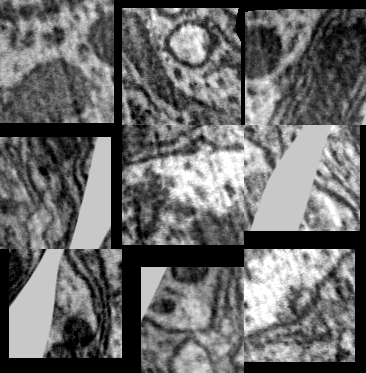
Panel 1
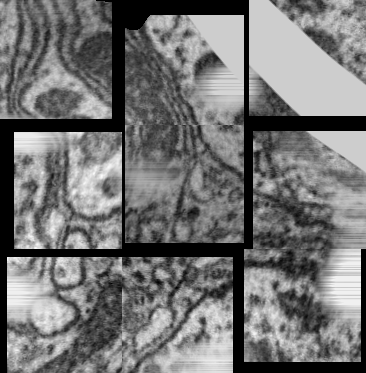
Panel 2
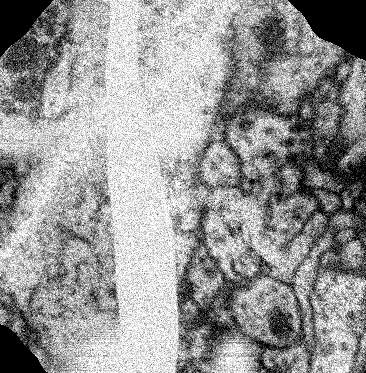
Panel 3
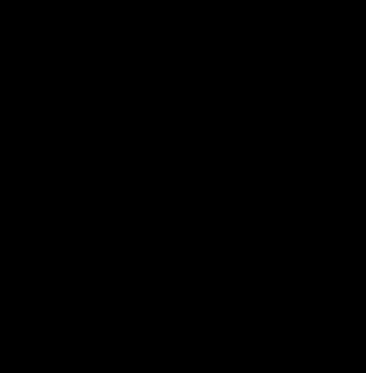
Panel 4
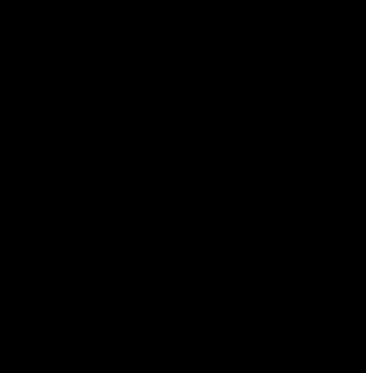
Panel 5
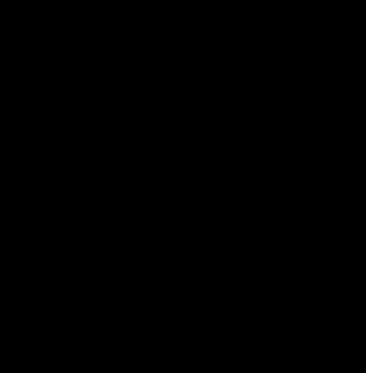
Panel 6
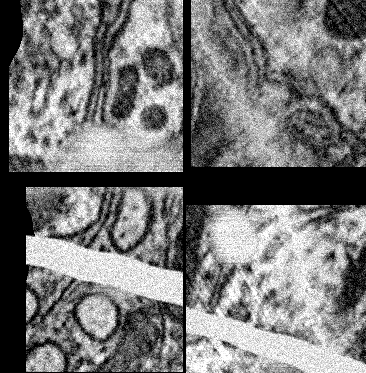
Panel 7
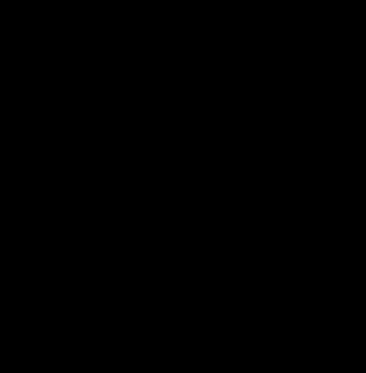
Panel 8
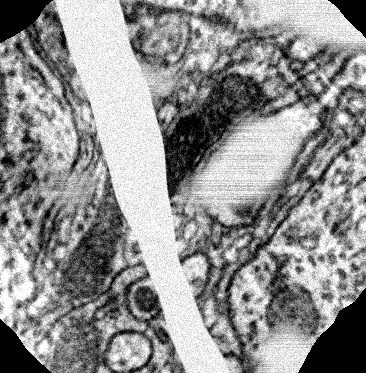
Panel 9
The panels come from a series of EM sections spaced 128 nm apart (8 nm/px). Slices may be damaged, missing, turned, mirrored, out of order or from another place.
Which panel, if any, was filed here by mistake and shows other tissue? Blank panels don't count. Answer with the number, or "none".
3

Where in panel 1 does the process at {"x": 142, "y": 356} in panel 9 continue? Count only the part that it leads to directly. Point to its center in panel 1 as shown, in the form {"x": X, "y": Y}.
{"x": 191, "y": 44}

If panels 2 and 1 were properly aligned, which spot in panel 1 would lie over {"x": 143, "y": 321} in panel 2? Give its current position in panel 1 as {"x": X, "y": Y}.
{"x": 337, "y": 171}

